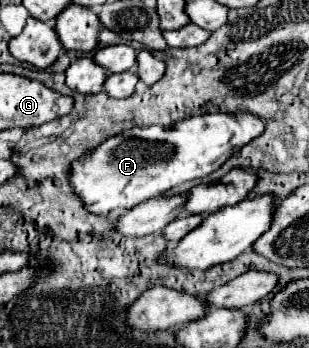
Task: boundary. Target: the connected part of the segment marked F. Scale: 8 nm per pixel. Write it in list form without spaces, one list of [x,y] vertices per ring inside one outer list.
[[[235,112],[191,116],[173,128],[157,124],[149,128],[129,128],[105,138],[95,150],[71,164],[71,188],[91,214],[107,216],[109,212],[123,212],[139,202],[163,196],[187,180],[209,176],[229,156],[259,136],[263,126],[263,120],[251,112]]]

